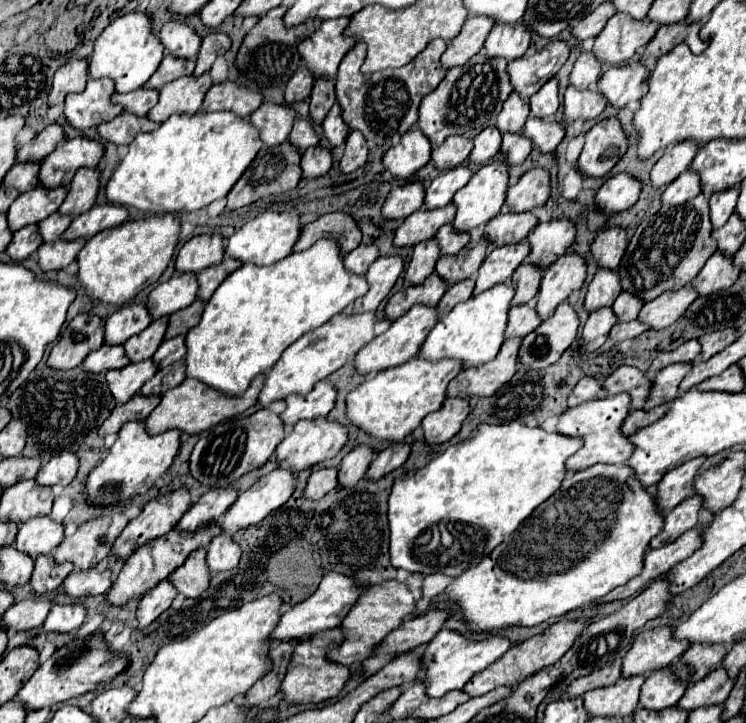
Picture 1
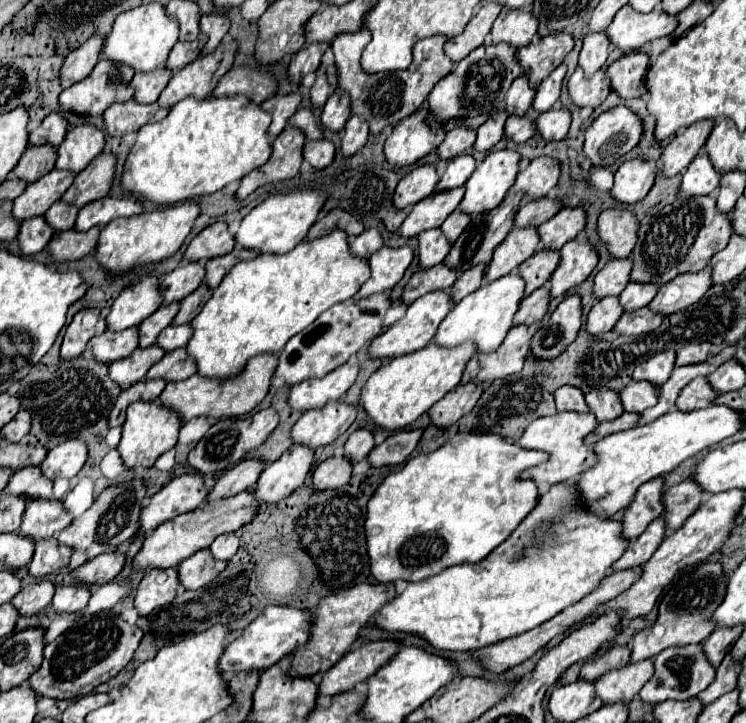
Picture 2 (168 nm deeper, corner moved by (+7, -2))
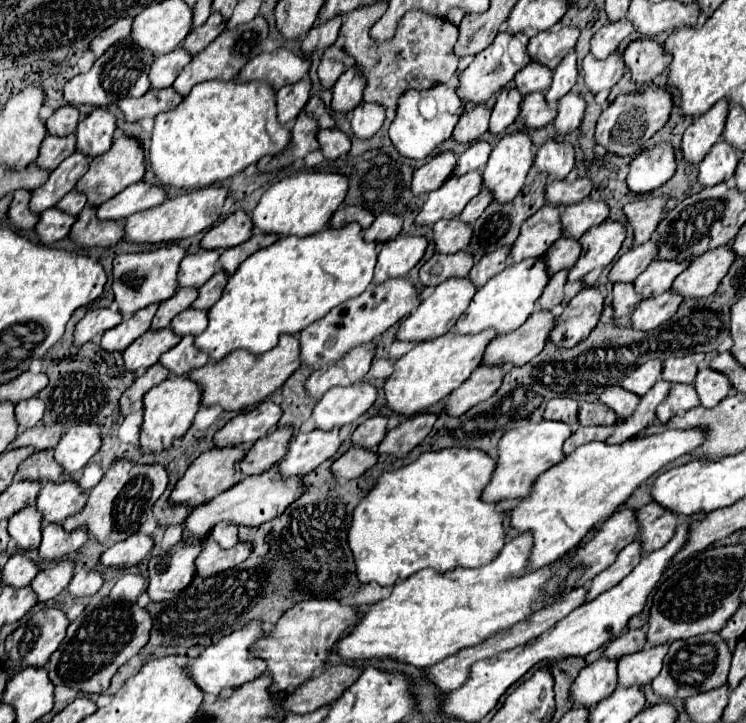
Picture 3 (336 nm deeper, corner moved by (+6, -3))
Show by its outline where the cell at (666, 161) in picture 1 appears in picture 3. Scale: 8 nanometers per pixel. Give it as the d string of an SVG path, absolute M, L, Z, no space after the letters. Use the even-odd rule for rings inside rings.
M718 100L710 112L694 118L694 122L686 128L682 138L682 154L688 164L700 164L710 148L720 140L728 108L730 104L726 104L726 100Z

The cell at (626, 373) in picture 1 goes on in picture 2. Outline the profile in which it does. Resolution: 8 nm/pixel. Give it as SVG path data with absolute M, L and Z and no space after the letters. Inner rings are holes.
M593 389L585 395L589 409L595 413L597 421L611 421L617 419L625 409L621 407L621 399L617 391L611 389Z

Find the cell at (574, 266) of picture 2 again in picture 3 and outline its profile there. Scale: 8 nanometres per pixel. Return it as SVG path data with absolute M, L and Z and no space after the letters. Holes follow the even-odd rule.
M604 222L590 228L582 238L582 254L574 268L570 268L568 280L582 280L594 268L606 268L612 264L626 238L626 226L622 222Z

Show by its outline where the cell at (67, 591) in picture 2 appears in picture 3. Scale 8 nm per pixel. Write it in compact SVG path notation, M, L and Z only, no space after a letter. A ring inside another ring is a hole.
M82 568L80 572L74 574L72 582L68 584L68 592L72 596L92 596L100 590L100 586L104 584L104 578L102 578L102 572L100 570L86 570Z

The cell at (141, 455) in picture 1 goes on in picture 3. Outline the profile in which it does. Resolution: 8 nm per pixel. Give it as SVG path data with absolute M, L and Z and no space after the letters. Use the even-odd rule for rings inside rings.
M190 374L166 378L162 384L154 386L144 396L144 422L140 430L140 444L152 452L164 450L172 444L174 438L184 436L186 430L192 426L192 420L202 402L202 388L190 378Z

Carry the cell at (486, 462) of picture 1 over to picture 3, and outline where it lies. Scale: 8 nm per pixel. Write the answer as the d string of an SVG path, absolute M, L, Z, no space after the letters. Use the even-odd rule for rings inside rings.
M446 448L424 452L412 464L384 472L374 488L360 500L358 508L354 508L354 518L346 538L354 556L358 580L362 584L378 582L380 586L394 586L422 568L450 572L458 566L478 568L494 560L498 550L506 544L506 514L496 512L496 504L480 500L480 492L490 482L494 468L496 462L482 450Z

